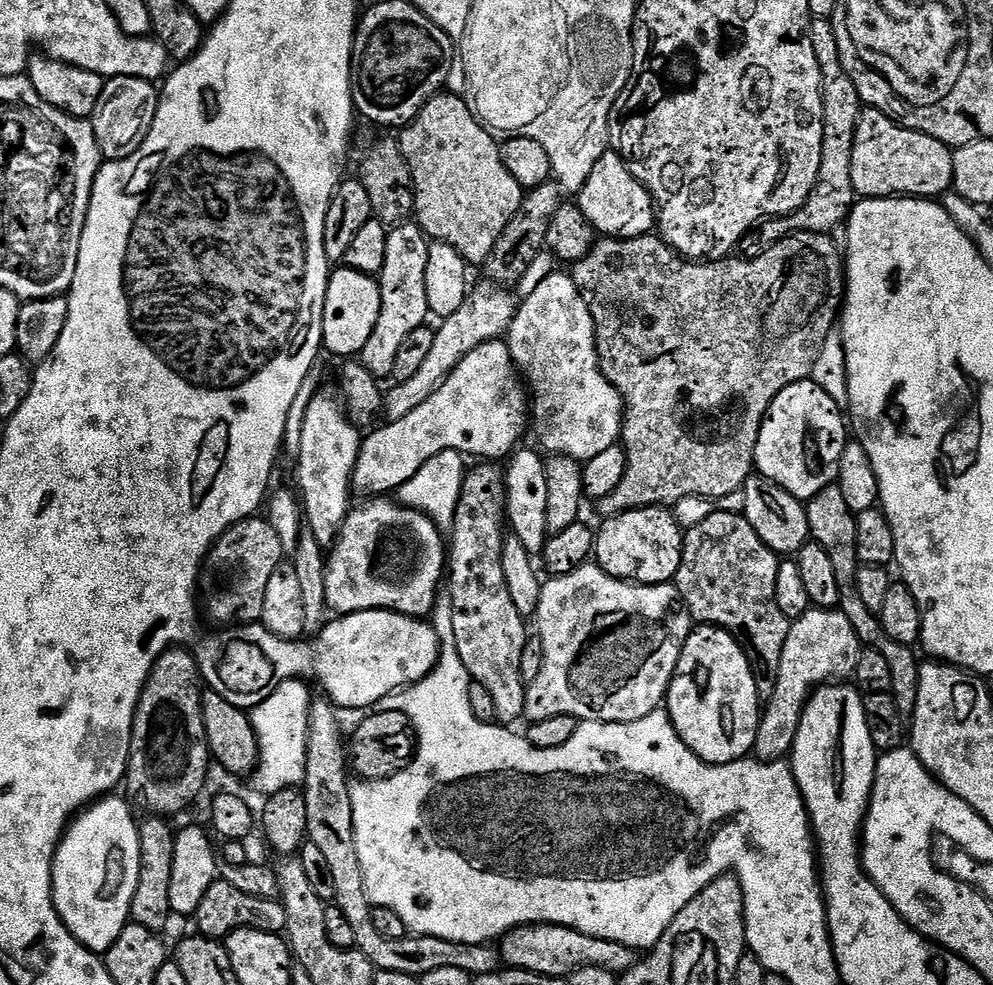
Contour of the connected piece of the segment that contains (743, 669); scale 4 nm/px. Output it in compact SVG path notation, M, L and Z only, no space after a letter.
M715 626L693 627L682 646L678 666L672 675L666 697L666 715L672 719L676 733L684 745L708 764L732 764L745 759L753 751L762 713L762 697L756 689L756 676L740 643Z

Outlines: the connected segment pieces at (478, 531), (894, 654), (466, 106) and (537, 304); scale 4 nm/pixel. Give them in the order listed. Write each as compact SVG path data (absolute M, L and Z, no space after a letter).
M480 462L477 468L469 467L464 474L464 485L460 487L460 497L456 506L456 517L450 529L450 551L446 556L446 592L452 603L454 642L464 663L465 673L473 681L481 683L494 700L496 720L501 725L515 725L516 719L524 716L524 694L526 680L520 677L520 659L524 656L525 617L518 614L518 606L510 598L506 578L502 574L502 549L505 537L500 536L496 527L506 520L506 501L504 499L504 473L498 467L488 472L487 463Z
M839 486L824 488L812 500L807 501L808 509L808 535L815 543L826 550L826 555L830 557L830 563L834 565L834 574L838 574L838 590L840 591L839 610L844 612L846 618L850 620L850 625L854 628L855 634L860 641L874 642L874 647L882 658L886 658L886 663L890 665L890 686L891 695L901 716L911 718L914 714L914 706L918 698L918 674L920 673L921 661L916 660L916 656L909 645L902 642L894 642L882 630L882 622L879 615L872 613L866 608L856 585L856 575L861 568L861 562L856 553L856 513L846 506L846 501L842 498L842 490Z
M448 90L431 96L420 107L415 118L399 129L398 143L412 175L415 223L420 225L425 236L454 246L454 250L458 250L465 262L480 266L487 260L490 250L494 250L498 238L502 238L502 230L506 230L510 218L518 214L518 206L522 206L524 201L525 189L514 182L510 170L502 166L497 137L481 124L471 103L463 95L460 96L451 96Z
M553 272L538 285L534 294L519 301L506 333L506 343L512 363L518 369L530 397L530 424L533 429L536 427L536 436L541 444L539 447L545 453L569 456L572 460L583 462L594 458L594 454L602 454L602 450L614 446L621 439L624 431L624 400L600 369L600 359L596 354L596 327L588 303L571 275L564 273L563 276L562 272Z

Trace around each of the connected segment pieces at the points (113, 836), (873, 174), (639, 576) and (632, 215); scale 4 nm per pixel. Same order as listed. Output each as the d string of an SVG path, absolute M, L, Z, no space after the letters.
M112 794L101 798L87 810L81 811L69 823L61 841L56 846L56 854L52 862L52 901L56 913L62 918L66 930L83 948L97 954L107 954L110 946L122 934L122 930L130 923L132 899L138 886L138 870L140 869L140 829L137 817L132 817L133 809L127 799Z
M865 107L861 111L853 136L853 154L850 158L850 178L860 198L940 198L952 188L954 178L953 149L938 142L925 132L916 132L891 120L877 108Z
M668 506L655 508L631 508L603 521L600 532L595 533L594 560L600 569L619 580L631 580L633 584L666 584L675 581L678 566L682 562L685 529L676 521L673 509Z
M613 150L604 152L602 158L594 162L590 178L586 178L580 187L578 207L586 222L590 222L590 226L604 238L629 240L635 236L649 235L657 227L656 206L652 202L652 195L638 178L634 178L628 169L628 162Z

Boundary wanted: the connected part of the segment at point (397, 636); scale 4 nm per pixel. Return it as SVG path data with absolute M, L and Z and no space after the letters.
M375 608L373 612L351 612L349 616L340 616L339 618L332 619L329 619L327 623L325 623L322 631L315 633L314 638L301 638L298 640L283 640L281 636L276 636L273 632L268 631L263 623L260 622L241 624L239 626L228 626L223 630L216 630L216 633L214 633L209 640L202 641L200 649L195 649L194 652L196 663L200 666L200 674L203 683L205 685L208 683L207 687L211 689L211 691L222 694L222 698L226 698L226 702L230 702L234 706L238 706L245 710L251 710L257 708L283 680L295 680L297 678L309 678L308 676L313 676L313 678L324 687L325 693L323 692L323 695L327 697L337 709L343 710L343 708L371 709L383 696L391 696L393 692L399 692L405 686L417 684L423 676L432 675L432 667L436 665L436 660L440 657L440 639L436 637L436 628L433 627L433 625L428 625L428 622L425 622L423 619L403 616L401 612L394 612L383 608Z

